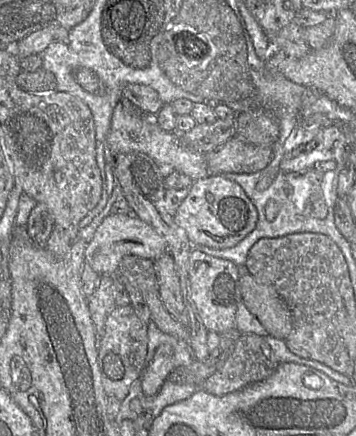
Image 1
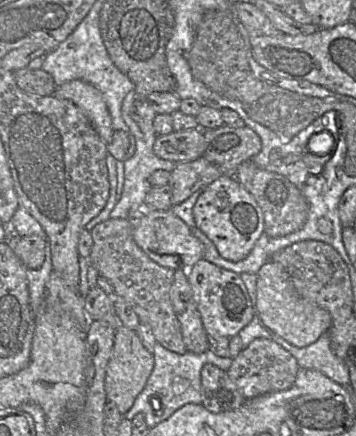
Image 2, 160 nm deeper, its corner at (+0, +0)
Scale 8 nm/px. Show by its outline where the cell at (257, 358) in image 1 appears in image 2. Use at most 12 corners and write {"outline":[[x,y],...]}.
{"outline":[[272,338],[226,372],[246,399],[289,389],[300,369]]}

